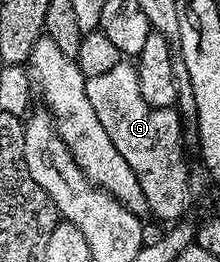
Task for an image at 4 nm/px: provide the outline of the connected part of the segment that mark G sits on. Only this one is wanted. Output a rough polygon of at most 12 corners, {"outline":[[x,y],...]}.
{"outline":[[136,65],[86,79],[86,98],[146,194],[176,222],[188,160],[175,107],[146,102]]}

